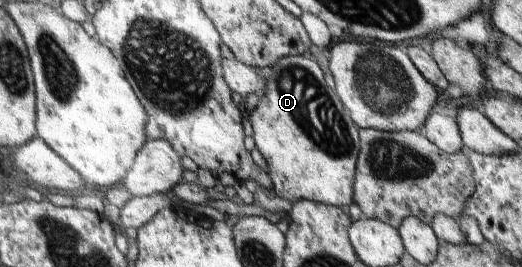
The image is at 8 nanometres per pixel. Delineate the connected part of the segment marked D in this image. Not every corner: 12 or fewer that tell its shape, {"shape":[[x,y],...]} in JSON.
{"shape":[[260,68],[249,113],[273,191],[356,201],[353,121],[323,69]]}

